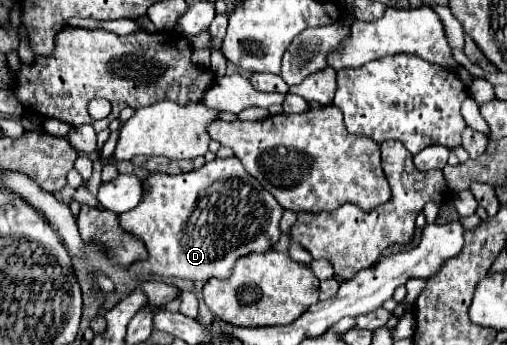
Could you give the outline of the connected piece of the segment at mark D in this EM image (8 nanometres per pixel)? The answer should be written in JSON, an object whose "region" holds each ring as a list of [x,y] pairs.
{"region":[[[233,156],[227,160],[215,158],[199,170],[165,176],[151,174],[145,182],[145,196],[137,208],[123,212],[119,216],[121,226],[133,236],[141,238],[149,250],[149,260],[135,262],[131,266],[131,276],[145,276],[149,272],[163,276],[179,276],[187,280],[209,280],[209,278],[227,278],[231,276],[235,260],[251,252],[267,252],[279,240],[279,220],[283,208],[279,202],[257,182],[243,164]]]}

